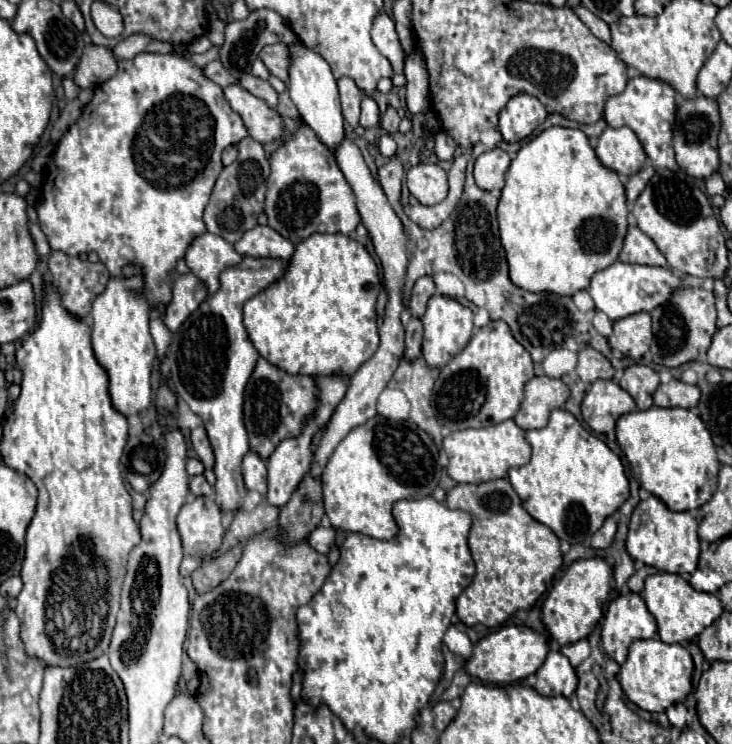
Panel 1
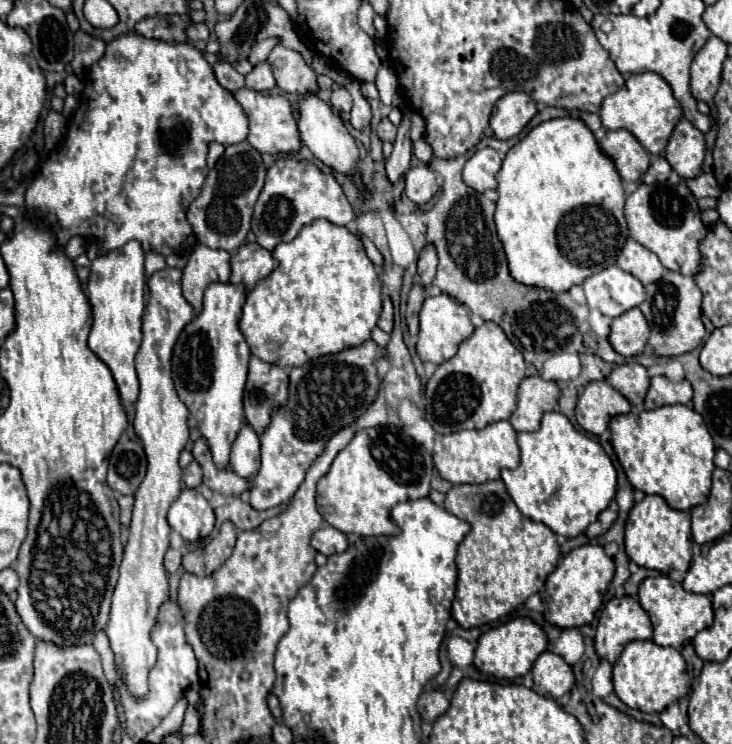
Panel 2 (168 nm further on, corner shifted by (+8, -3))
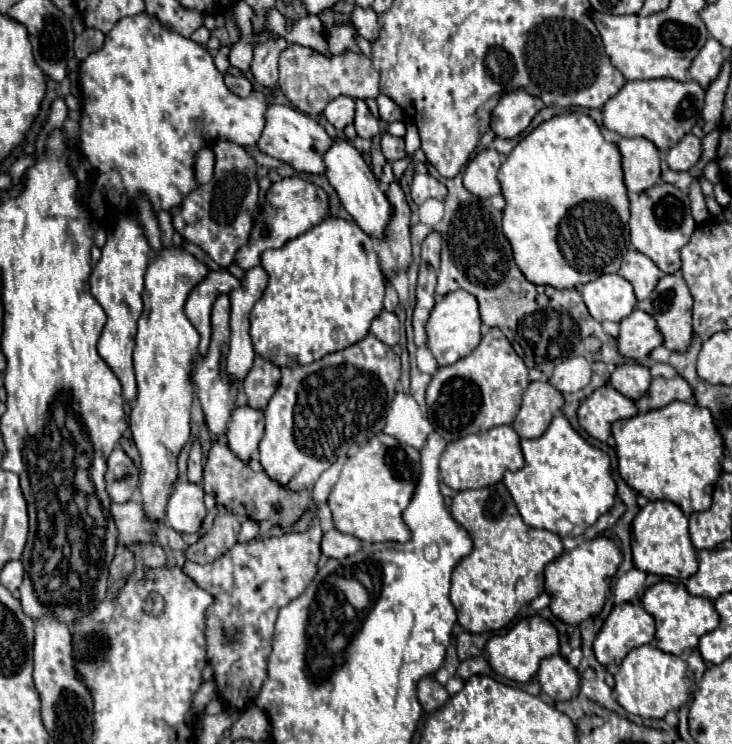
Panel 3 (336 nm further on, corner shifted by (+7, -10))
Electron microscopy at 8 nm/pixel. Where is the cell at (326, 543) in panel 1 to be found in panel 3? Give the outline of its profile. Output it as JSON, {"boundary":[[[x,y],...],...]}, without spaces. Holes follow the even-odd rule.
{"boundary":[[[330,530],[322,538],[322,554],[328,558],[346,558],[350,554],[356,554],[362,548],[362,542],[354,536],[342,534],[340,530]]]}

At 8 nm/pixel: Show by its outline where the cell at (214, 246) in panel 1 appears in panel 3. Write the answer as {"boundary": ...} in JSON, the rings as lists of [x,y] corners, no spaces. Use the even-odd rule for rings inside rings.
{"boundary":[[[228,270],[210,272],[188,296],[186,300],[186,316],[194,324],[200,334],[200,356],[206,356],[210,346],[210,312],[216,296],[230,294],[240,288],[240,280],[236,280]]]}

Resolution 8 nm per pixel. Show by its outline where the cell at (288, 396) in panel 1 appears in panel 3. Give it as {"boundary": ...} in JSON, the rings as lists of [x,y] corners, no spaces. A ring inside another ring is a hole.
{"boundary":[[[256,356],[252,370],[248,372],[242,388],[248,396],[248,406],[264,408],[280,382],[280,368],[262,356]]]}

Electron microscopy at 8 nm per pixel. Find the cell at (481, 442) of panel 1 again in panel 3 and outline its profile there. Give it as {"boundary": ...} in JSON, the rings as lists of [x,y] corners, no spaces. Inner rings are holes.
{"boundary":[[[496,426],[486,432],[468,434],[460,440],[448,444],[440,458],[440,476],[454,490],[484,488],[502,480],[506,470],[520,470],[524,466],[524,456],[520,450],[520,438],[512,426]]]}

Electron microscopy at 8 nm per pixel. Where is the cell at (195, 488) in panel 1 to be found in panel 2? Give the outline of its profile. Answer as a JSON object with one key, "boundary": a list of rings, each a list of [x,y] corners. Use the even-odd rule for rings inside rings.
{"boundary":[[[191,461],[187,469],[183,469],[183,483],[185,487],[197,489],[201,485],[201,467],[197,461]]]}

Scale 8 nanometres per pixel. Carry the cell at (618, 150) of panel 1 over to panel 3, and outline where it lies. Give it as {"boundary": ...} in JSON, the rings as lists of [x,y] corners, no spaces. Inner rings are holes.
{"boundary":[[[622,138],[618,142],[622,154],[624,182],[628,192],[644,192],[660,182],[660,150],[646,138]]]}

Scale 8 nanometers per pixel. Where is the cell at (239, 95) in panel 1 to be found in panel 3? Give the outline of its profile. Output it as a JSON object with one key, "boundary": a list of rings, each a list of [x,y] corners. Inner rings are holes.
{"boundary":[[[272,104],[266,110],[266,126],[258,140],[262,152],[290,164],[296,172],[306,174],[324,174],[324,152],[332,146],[332,138],[314,118],[302,114],[292,106]]]}

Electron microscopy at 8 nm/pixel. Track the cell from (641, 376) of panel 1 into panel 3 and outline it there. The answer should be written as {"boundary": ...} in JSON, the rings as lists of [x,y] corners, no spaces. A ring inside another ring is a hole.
{"boundary":[[[620,364],[620,366],[616,366],[616,370],[610,376],[612,386],[620,394],[624,394],[632,400],[638,400],[640,396],[644,396],[648,392],[650,380],[652,380],[650,370],[640,364]]]}

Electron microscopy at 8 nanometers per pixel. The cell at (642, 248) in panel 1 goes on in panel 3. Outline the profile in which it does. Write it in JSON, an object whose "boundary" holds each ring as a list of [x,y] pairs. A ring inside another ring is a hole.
{"boundary":[[[628,250],[626,252],[618,274],[632,284],[638,302],[646,300],[652,294],[654,286],[658,284],[660,276],[662,276],[660,268],[648,256],[640,254],[638,250]]]}

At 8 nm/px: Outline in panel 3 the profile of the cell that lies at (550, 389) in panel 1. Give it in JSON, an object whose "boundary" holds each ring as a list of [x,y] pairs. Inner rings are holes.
{"boundary":[[[530,382],[522,398],[522,408],[512,426],[520,438],[538,438],[562,406],[564,398],[556,388],[552,388],[550,382]]]}

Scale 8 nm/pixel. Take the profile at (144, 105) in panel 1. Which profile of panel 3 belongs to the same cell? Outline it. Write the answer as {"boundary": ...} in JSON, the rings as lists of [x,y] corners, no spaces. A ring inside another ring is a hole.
{"boundary":[[[148,12],[118,20],[110,34],[106,34],[104,46],[80,62],[78,76],[84,100],[80,118],[82,152],[98,172],[84,202],[100,220],[120,216],[120,208],[128,208],[134,196],[146,196],[156,212],[178,206],[196,188],[196,152],[214,146],[216,140],[232,140],[238,146],[250,146],[258,142],[264,130],[266,96],[258,90],[248,98],[232,94],[204,46],[164,28],[164,24],[152,20]]]}

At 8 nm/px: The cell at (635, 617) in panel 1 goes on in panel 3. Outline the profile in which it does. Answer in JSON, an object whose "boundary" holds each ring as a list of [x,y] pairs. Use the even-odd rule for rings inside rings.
{"boundary":[[[626,602],[614,606],[594,640],[596,660],[604,666],[620,666],[632,648],[650,644],[654,640],[654,630],[652,616],[648,616],[640,604]]]}

